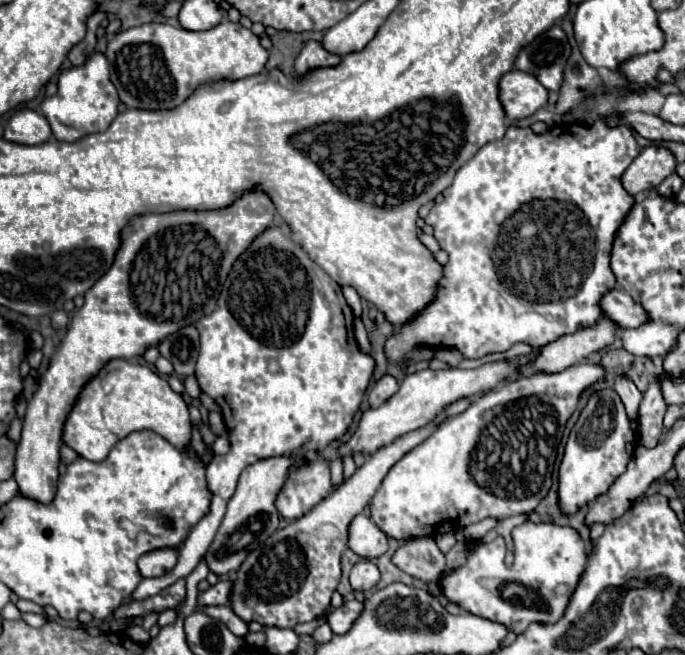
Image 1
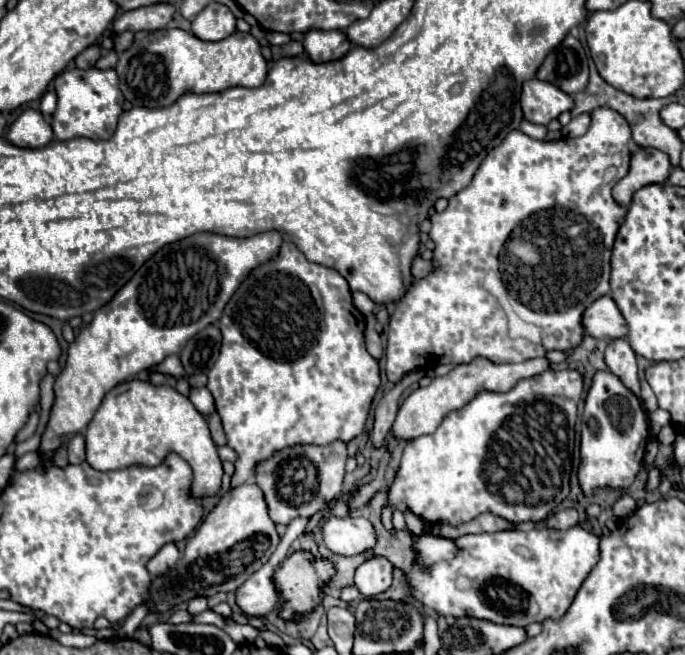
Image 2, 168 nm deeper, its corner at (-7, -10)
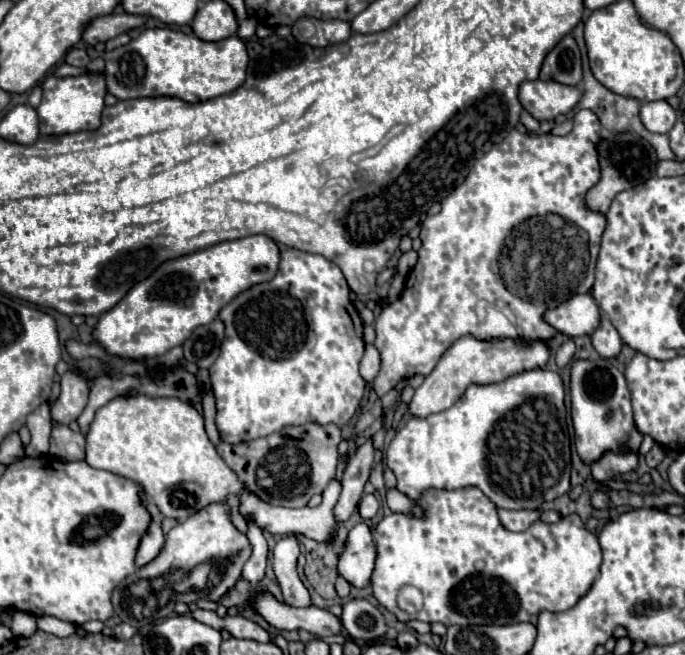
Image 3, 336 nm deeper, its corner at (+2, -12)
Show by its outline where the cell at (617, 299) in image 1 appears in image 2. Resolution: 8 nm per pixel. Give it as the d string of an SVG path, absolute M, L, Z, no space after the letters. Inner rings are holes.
M601 296L597 302L593 302L583 318L581 318L583 330L593 338L623 338L627 336L627 322L621 316L617 304L611 300L611 296Z

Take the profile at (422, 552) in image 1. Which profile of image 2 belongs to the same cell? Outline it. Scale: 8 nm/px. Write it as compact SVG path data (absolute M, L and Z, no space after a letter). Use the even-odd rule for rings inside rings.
M373 556L355 570L355 586L365 598L385 592L393 580L393 564L387 558Z

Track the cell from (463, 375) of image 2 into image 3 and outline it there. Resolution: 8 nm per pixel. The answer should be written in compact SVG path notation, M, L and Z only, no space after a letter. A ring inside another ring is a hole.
M472 336L460 338L444 356L440 358L440 364L426 376L424 384L416 388L416 394L412 402L408 404L406 414L414 418L426 418L434 412L442 412L450 408L470 384L496 384L502 382L514 374L534 370L534 368L546 368L548 362L548 344L536 342L532 346L520 346L512 340L492 340L492 342L480 342Z

